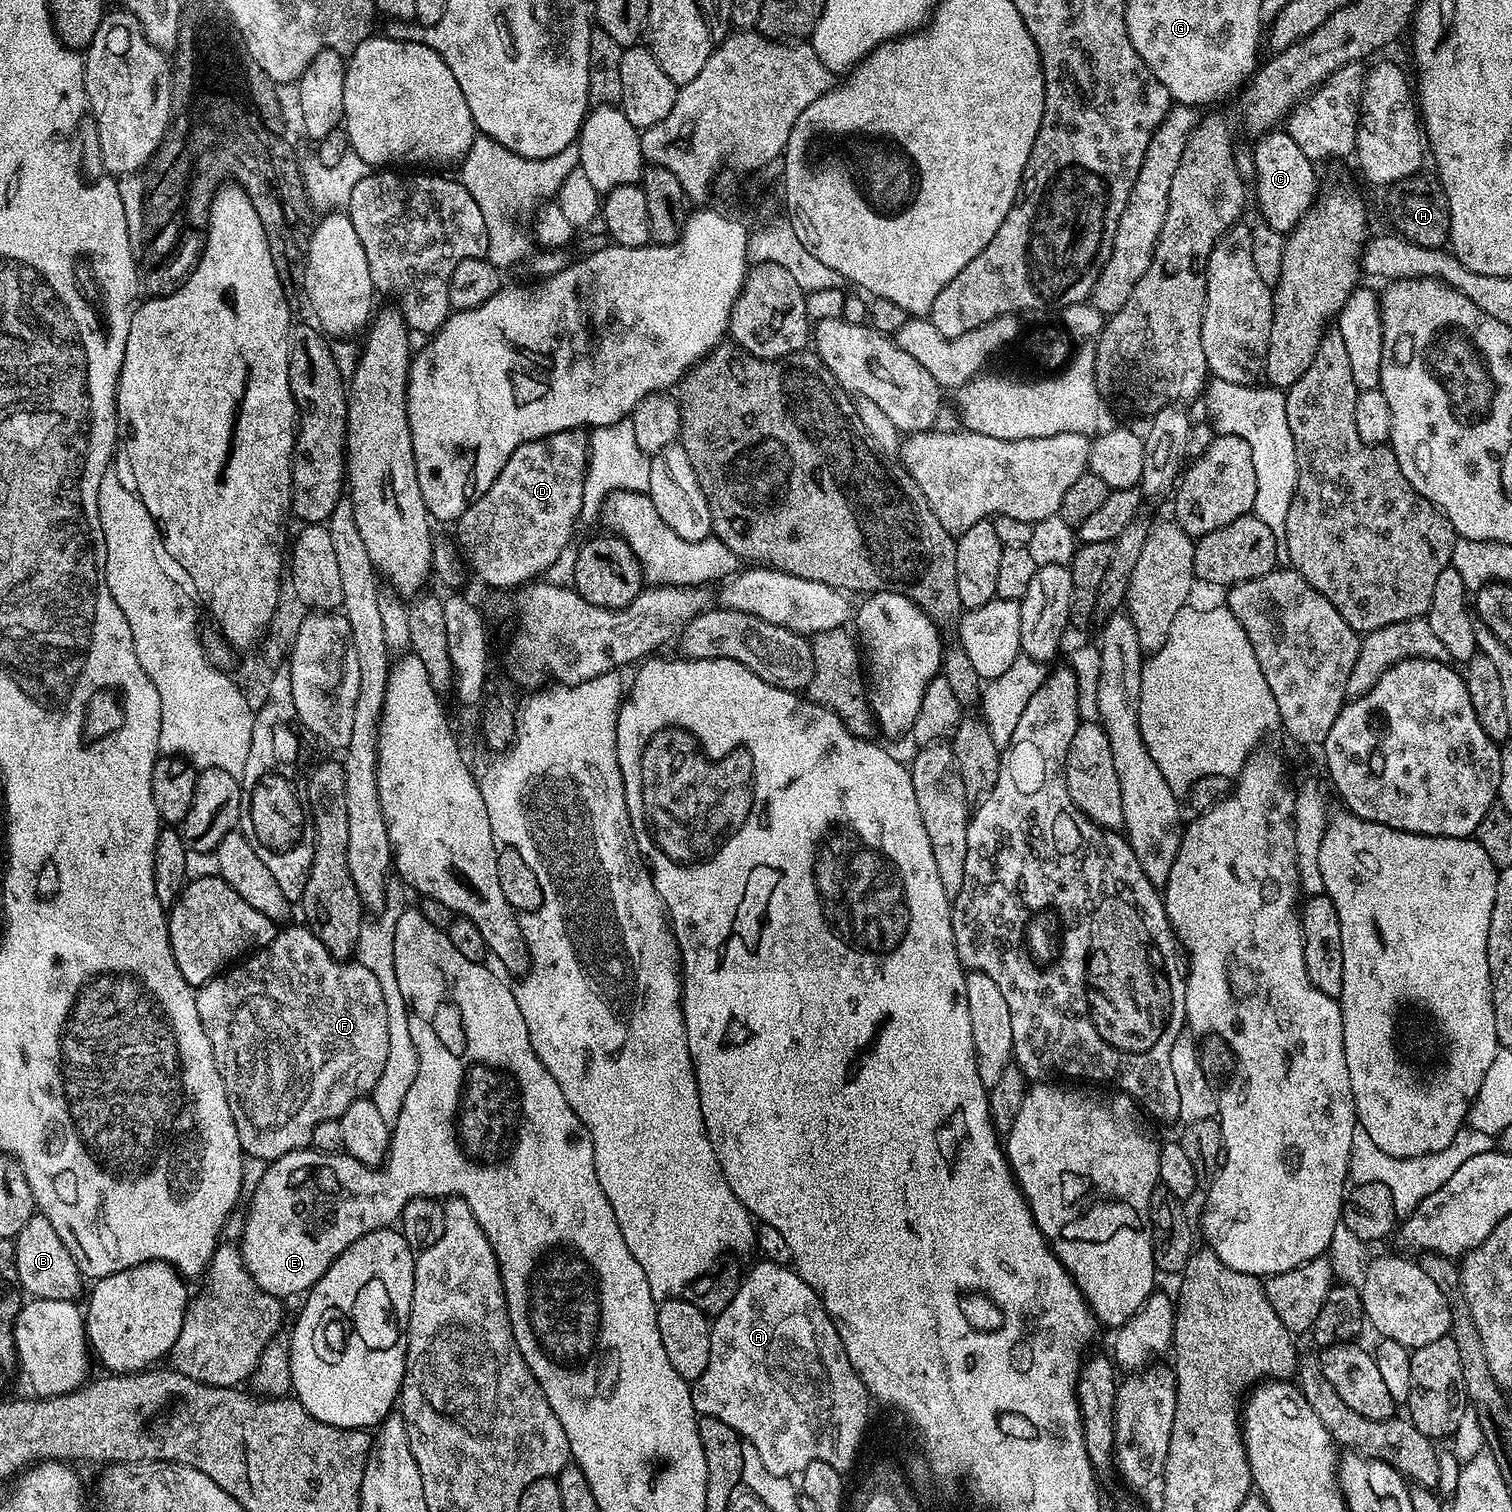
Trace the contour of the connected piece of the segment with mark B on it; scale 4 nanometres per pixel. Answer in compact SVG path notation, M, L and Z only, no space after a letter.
M34 1214L26 1226L14 1238L16 1249L12 1252L12 1264L16 1267L14 1280L29 1297L37 1300L75 1301L80 1292L82 1277L76 1259L68 1253L68 1247L58 1238L54 1226L43 1214Z

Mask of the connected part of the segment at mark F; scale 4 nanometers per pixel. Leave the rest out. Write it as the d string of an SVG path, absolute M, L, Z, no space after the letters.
M307 926L299 927L288 928L285 932L284 929L277 931L276 937L267 946L233 963L223 974L207 980L196 992L198 1018L202 1022L202 1030L206 1030L206 1038L210 1038L216 1069L218 1074L222 1074L222 1086L226 1086L226 1098L230 1102L230 1114L234 1114L234 1126L238 1130L240 1146L247 1155L267 1162L309 1147L314 1126L318 1126L318 1122L339 1120L352 1102L360 1097L367 1097L382 1078L382 1066L386 1066L386 1050L390 1050L386 1002L382 998L382 986L378 986L378 978L370 970L366 970L366 966L335 960Z

